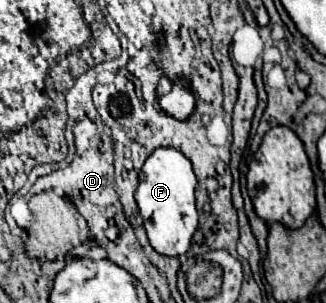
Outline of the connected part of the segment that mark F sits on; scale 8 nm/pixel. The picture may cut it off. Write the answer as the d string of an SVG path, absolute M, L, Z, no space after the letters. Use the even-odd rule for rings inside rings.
M155 149L139 173L135 201L145 223L151 247L165 257L179 257L191 247L191 237L197 231L195 209L197 179L191 161L177 149Z

